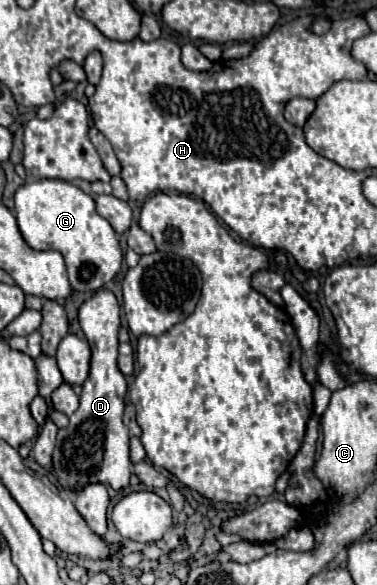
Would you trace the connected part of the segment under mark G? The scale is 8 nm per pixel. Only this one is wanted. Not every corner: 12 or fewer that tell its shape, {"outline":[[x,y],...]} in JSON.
{"outline":[[64,180],[16,192],[30,248],[62,252],[72,290],[96,292],[122,250],[92,196]]}

